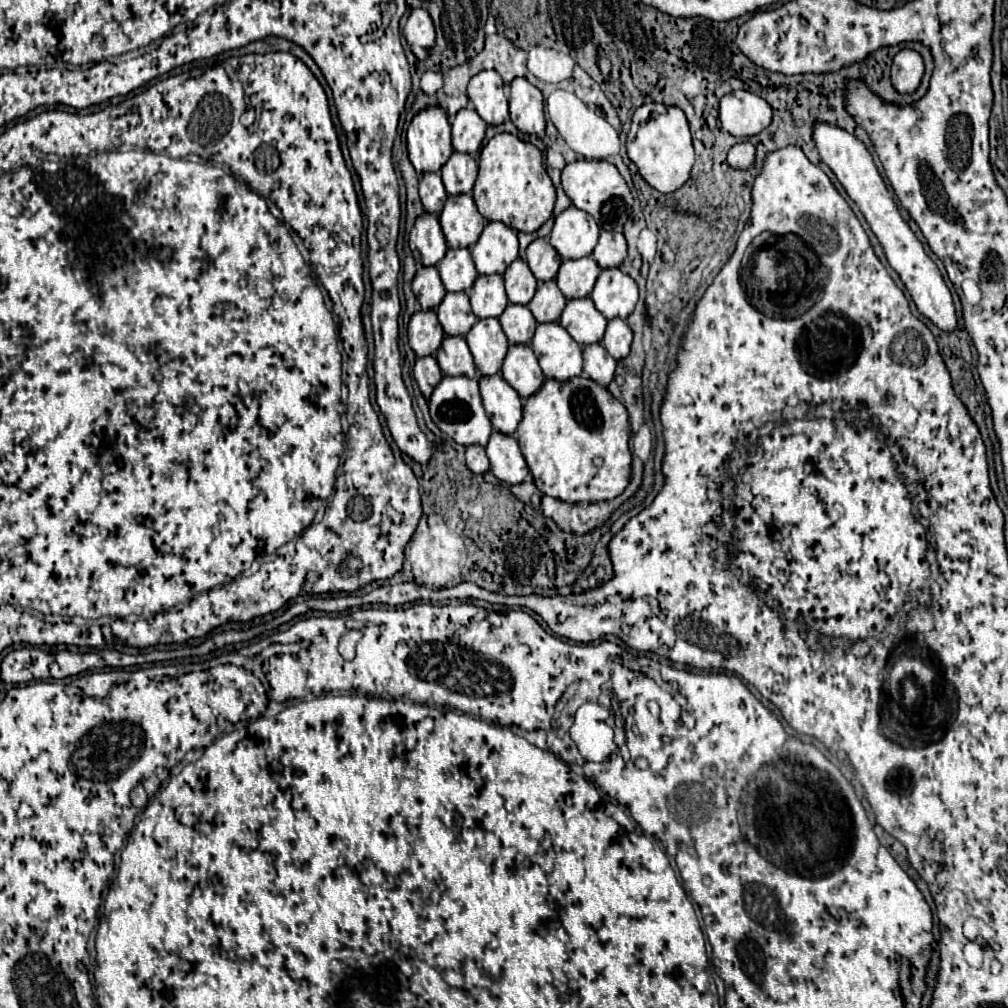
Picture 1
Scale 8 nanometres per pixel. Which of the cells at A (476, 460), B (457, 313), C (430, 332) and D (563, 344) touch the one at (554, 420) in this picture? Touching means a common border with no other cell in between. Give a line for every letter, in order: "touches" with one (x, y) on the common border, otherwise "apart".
A: apart
B: apart
C: apart
D: touches (564, 381)

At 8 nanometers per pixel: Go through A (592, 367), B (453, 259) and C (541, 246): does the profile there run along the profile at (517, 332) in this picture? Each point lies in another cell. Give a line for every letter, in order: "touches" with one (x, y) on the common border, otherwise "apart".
A: apart
B: apart
C: apart

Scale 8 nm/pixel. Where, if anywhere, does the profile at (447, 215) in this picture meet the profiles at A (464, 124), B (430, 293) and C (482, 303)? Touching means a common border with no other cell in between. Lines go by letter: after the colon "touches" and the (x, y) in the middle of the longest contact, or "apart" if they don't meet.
A: apart
B: apart
C: apart

